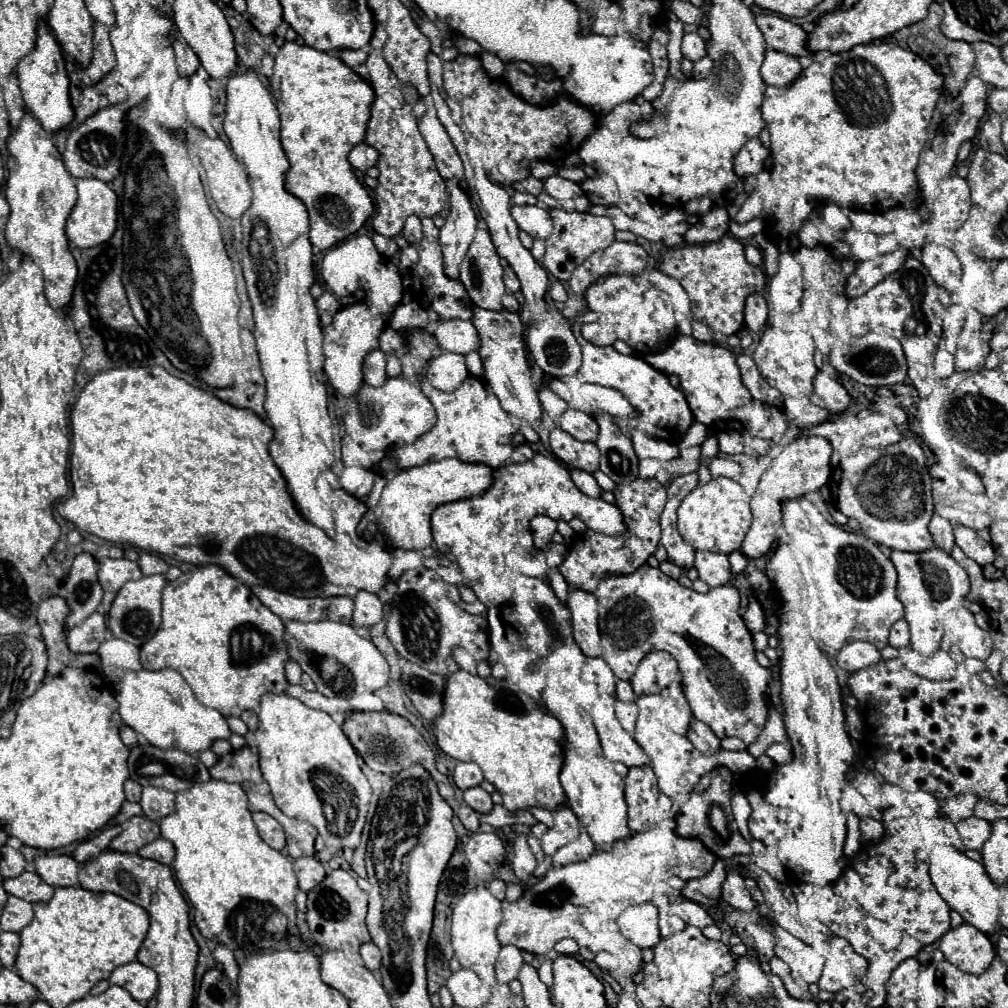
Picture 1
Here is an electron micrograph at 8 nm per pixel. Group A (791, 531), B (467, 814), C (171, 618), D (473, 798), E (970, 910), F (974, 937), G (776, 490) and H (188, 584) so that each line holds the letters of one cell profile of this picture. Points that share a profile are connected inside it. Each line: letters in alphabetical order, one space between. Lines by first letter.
A
B
C H
D
E
F
G

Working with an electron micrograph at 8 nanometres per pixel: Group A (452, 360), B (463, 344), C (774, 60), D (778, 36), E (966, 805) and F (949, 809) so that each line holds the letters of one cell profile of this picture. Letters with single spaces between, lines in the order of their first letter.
A
B
C
D
E F

